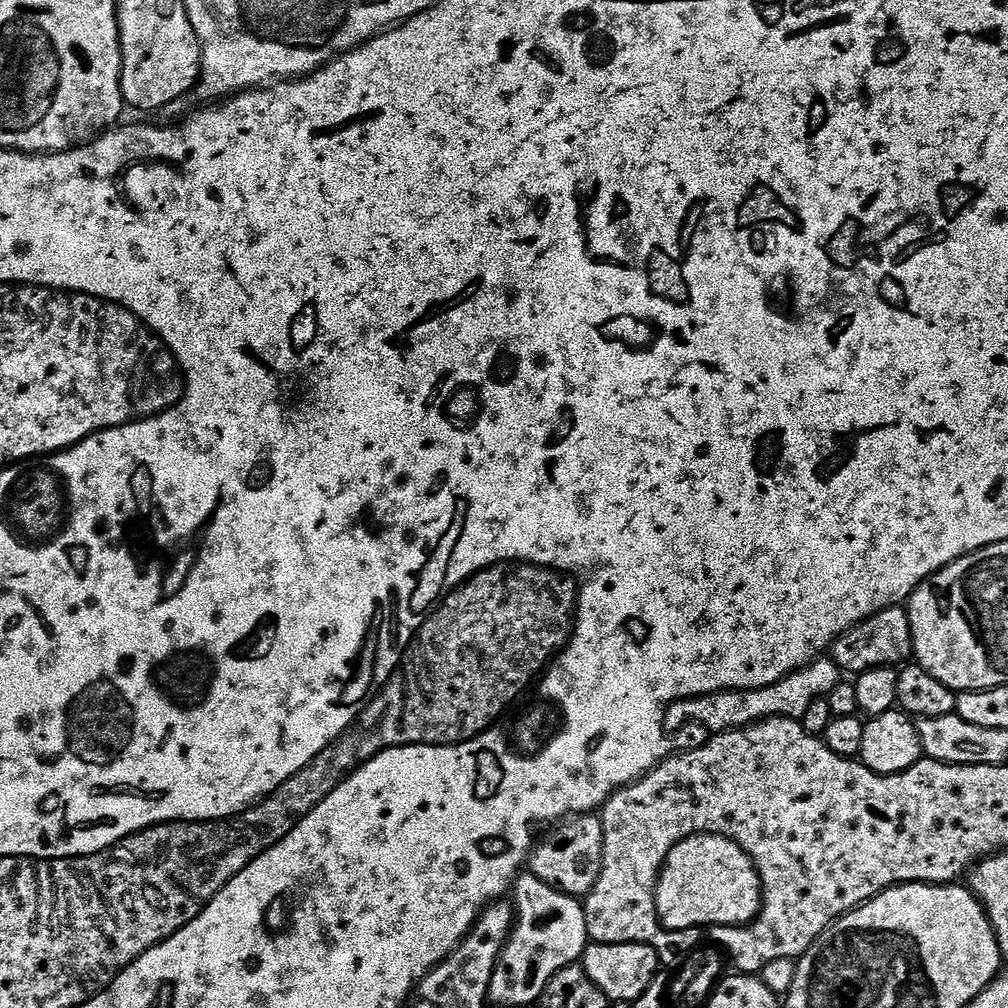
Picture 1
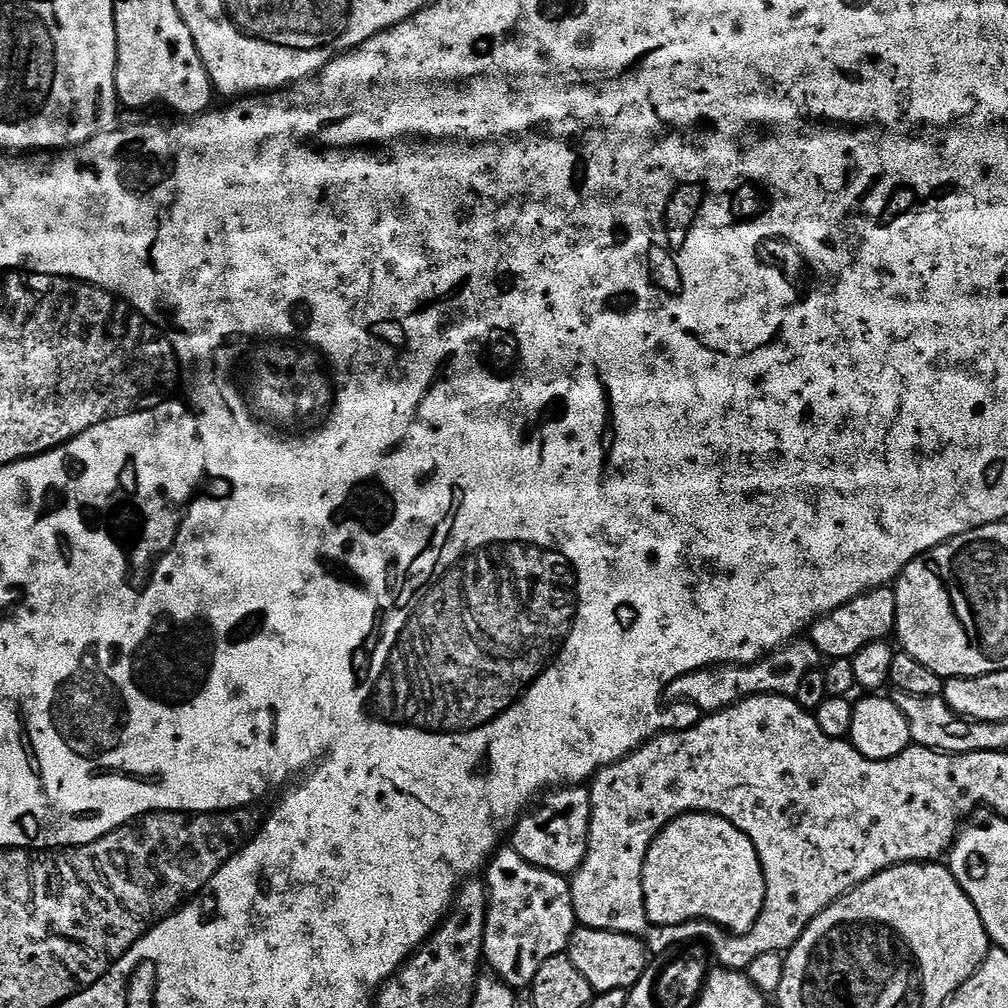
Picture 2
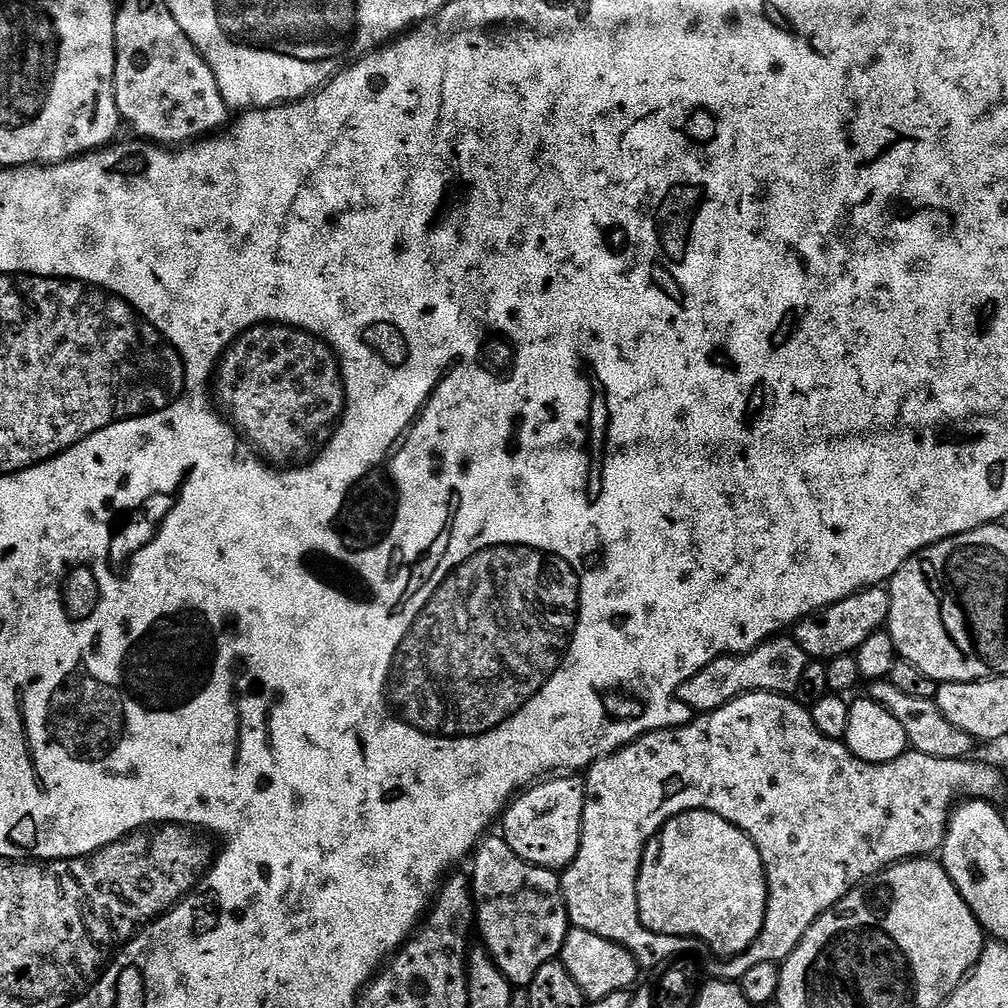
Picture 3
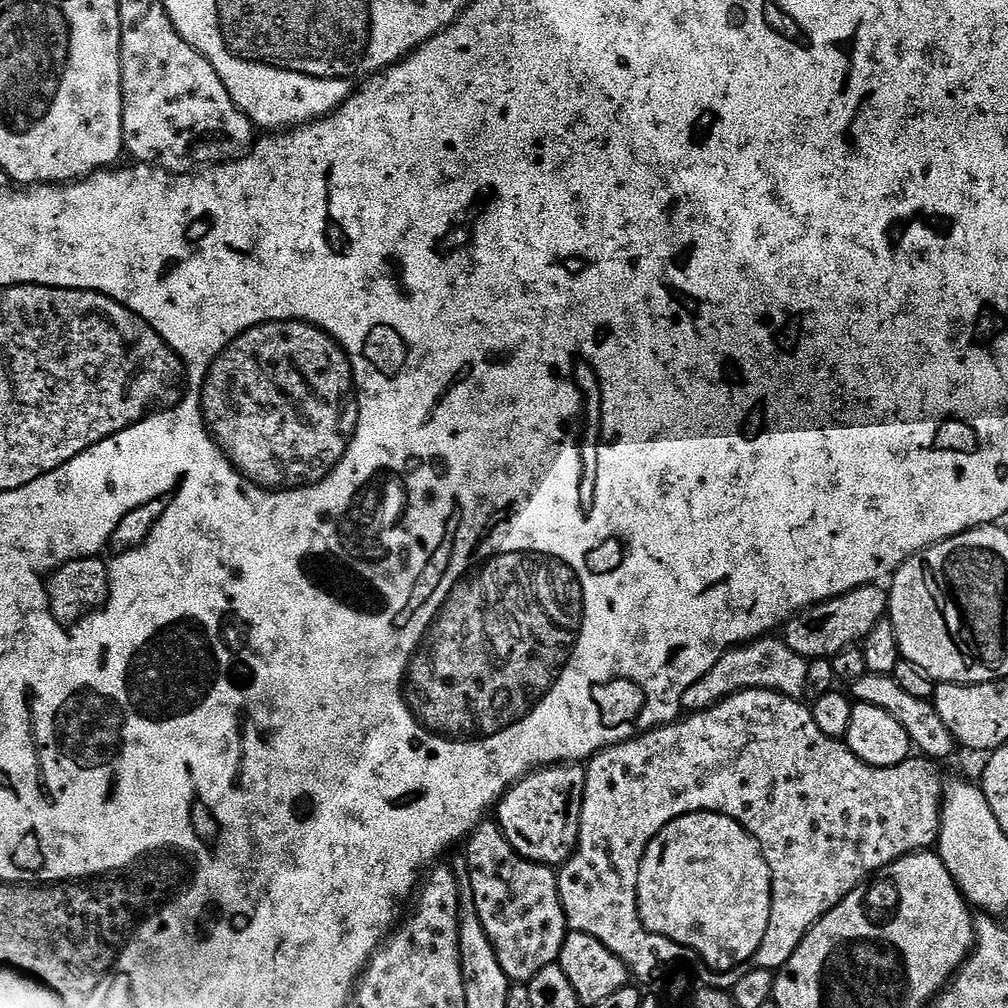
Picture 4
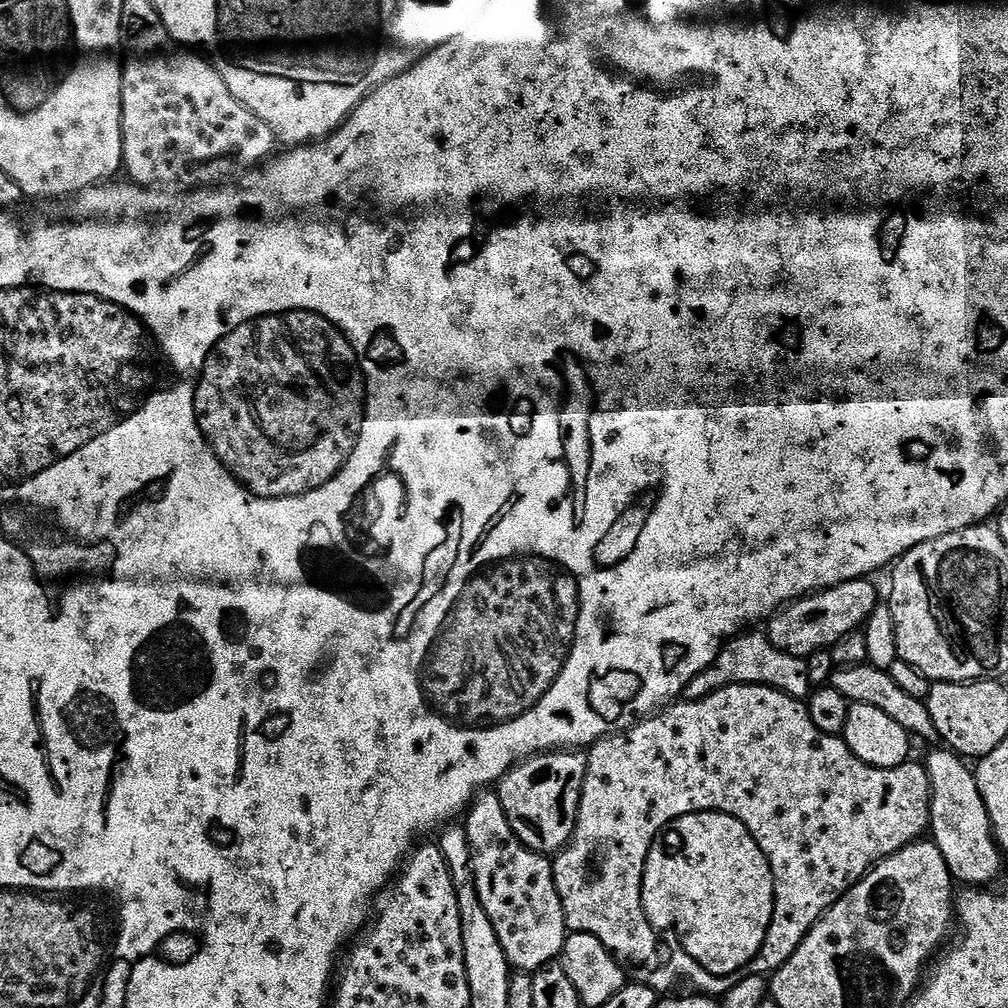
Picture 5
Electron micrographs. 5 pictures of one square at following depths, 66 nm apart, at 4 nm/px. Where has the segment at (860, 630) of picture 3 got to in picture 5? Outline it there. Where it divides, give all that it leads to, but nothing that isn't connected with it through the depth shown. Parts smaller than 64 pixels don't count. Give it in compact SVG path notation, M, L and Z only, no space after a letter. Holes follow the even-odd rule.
M871 579L851 580L837 588L825 588L822 592L804 597L773 615L766 624L768 640L786 655L811 658L816 650L831 650L852 633L863 629L870 614L876 609L878 597Z

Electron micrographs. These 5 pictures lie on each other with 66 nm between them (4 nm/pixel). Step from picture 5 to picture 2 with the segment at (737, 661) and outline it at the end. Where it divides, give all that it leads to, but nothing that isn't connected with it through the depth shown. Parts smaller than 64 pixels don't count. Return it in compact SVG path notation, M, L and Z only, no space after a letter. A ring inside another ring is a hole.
M803 640L785 645L768 653L763 659L750 665L719 665L710 669L700 669L684 675L670 684L665 692L665 701L672 704L692 704L701 713L711 714L756 695L784 695L795 697L804 678L810 670L821 663L822 657L815 644Z

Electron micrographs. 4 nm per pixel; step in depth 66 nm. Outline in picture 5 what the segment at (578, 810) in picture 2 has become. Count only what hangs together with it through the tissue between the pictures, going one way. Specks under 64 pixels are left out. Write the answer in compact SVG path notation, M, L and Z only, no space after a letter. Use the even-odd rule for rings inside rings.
M553 750L531 757L505 774L498 784L498 795L514 834L526 847L552 858L564 851L576 832L576 819L588 769L588 757L580 750Z

